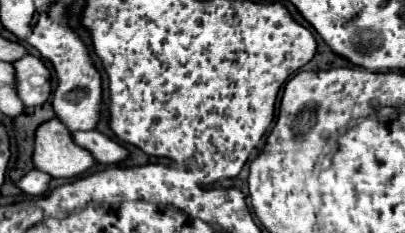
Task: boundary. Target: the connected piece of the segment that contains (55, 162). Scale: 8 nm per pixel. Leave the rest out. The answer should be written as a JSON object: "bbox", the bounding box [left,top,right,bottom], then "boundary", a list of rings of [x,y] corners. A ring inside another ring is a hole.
{"bbox":[31,119,95,179],"boundary":[[[49,119],[35,129],[31,161],[35,169],[65,179],[81,177],[95,165],[89,151],[71,143],[71,133],[67,133],[59,119]]]}

